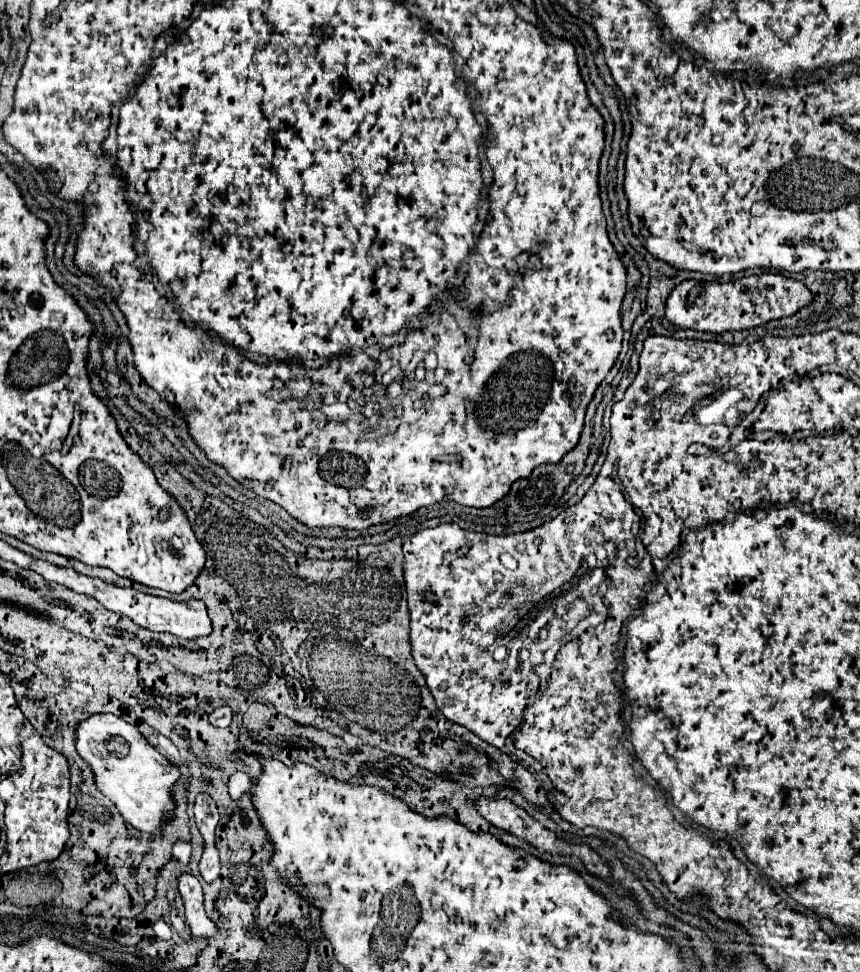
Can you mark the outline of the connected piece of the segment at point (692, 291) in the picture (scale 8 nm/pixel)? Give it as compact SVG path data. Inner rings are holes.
M751 275L741 281L727 283L699 283L685 281L675 287L667 299L667 319L681 329L725 333L725 331L743 331L751 327L765 325L767 321L795 315L801 307L813 303L811 291L795 279L783 275Z

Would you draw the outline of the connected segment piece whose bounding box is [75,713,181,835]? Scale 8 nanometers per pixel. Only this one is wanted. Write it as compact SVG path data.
M93 715L79 723L77 751L93 767L97 789L107 795L123 815L123 819L139 831L159 835L161 823L173 819L175 803L171 797L173 785L181 777L179 769L171 765L149 741L139 733L135 725L125 723L115 715Z

